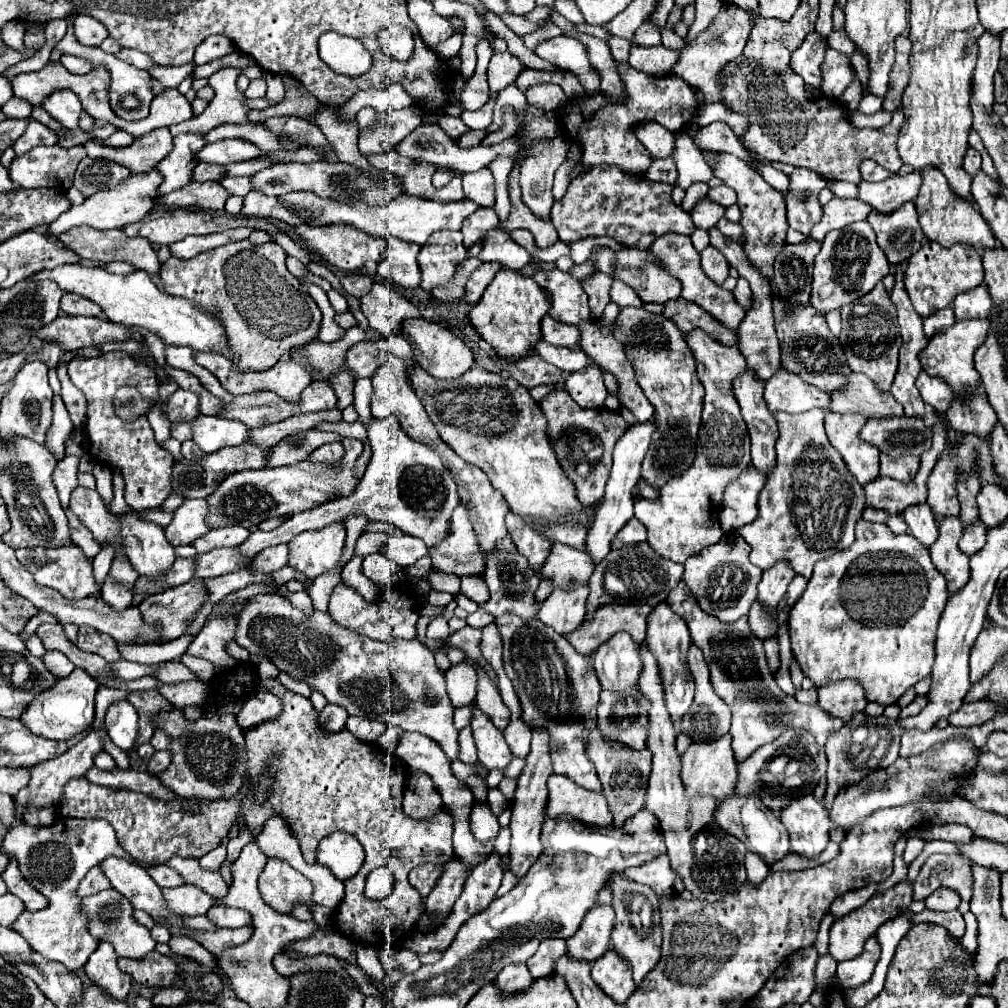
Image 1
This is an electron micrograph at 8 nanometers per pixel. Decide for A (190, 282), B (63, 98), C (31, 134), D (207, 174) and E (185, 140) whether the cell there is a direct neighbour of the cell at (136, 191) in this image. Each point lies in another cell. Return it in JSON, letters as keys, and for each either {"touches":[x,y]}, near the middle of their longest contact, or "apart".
{"A":"apart","B":"apart","C":"apart","D":"apart","E":{"touches":[161,182]}}

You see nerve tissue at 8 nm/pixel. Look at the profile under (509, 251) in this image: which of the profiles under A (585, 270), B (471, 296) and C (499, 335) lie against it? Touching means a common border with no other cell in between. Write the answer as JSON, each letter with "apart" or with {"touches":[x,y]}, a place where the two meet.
{"A":"apart","B":{"touches":[492,262]},"C":{"touches":[511,268]}}

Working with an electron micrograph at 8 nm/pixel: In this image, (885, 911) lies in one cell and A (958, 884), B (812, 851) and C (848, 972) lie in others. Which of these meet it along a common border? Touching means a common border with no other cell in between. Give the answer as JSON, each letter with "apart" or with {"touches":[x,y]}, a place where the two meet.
{"A":{"touches":[912,892]},"B":"apart","C":{"touches":[861,950]}}

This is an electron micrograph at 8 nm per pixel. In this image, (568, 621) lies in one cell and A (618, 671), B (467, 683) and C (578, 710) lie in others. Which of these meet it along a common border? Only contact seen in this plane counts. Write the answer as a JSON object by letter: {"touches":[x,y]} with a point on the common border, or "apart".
{"A":"apart","B":"apart","C":{"touches":[550,627]}}

